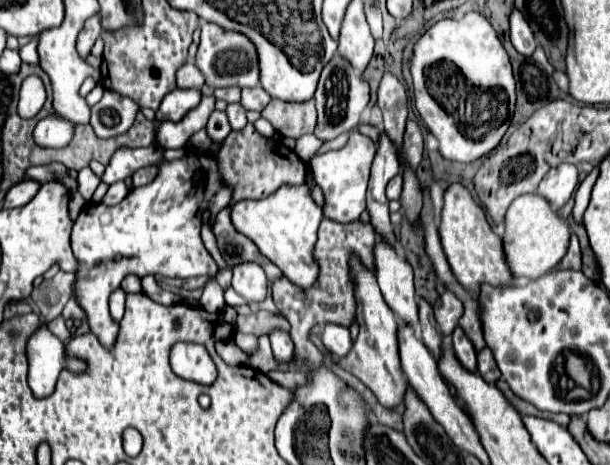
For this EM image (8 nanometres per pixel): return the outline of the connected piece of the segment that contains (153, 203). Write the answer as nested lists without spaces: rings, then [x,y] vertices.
[[[186,155],[176,161],[168,161],[160,167],[158,179],[144,187],[134,187],[130,193],[114,207],[106,207],[102,203],[94,205],[88,203],[82,213],[78,215],[74,227],[72,227],[72,253],[78,261],[76,281],[72,285],[72,293],[76,297],[76,303],[84,309],[90,333],[98,337],[98,341],[104,347],[112,347],[118,335],[118,323],[112,321],[108,311],[108,297],[112,291],[116,291],[122,283],[122,279],[128,273],[136,273],[138,277],[144,275],[164,275],[164,277],[202,277],[212,275],[212,271],[218,271],[218,265],[206,251],[202,239],[200,239],[200,211],[210,209],[212,221],[214,215],[226,207],[226,203],[232,201],[232,193],[228,187],[222,187],[220,175],[216,169],[216,159],[212,155]]]

